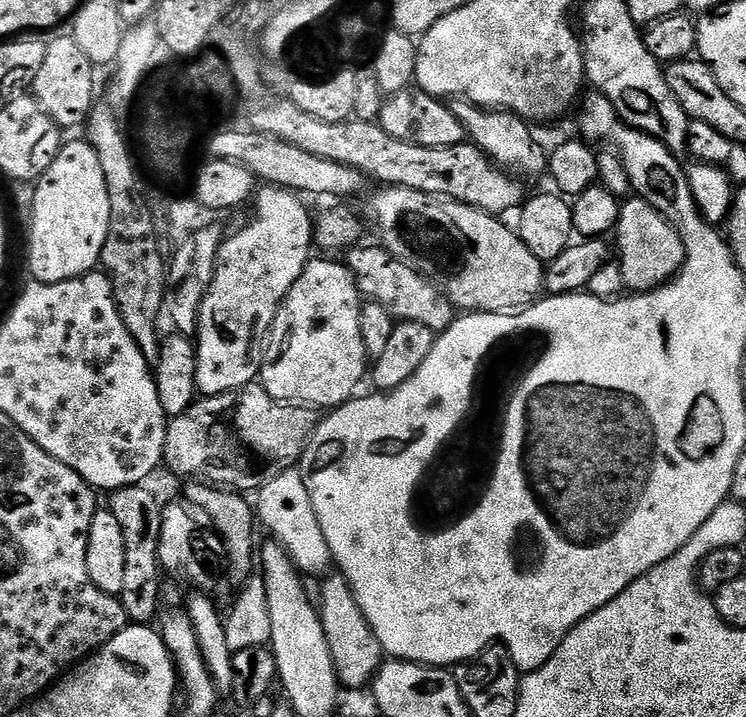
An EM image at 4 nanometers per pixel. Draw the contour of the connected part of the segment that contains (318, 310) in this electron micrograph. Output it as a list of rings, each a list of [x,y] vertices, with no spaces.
[[[324,259],[328,260],[309,260],[298,282],[290,286],[272,324],[268,343],[264,346],[264,361],[258,377],[259,387],[264,388],[270,398],[281,400],[283,404],[297,404],[300,408],[313,410],[331,410],[353,399],[358,392],[356,387],[363,380],[365,383],[366,369],[370,364],[366,346],[362,346],[362,297],[356,289],[356,280],[343,263],[335,264],[332,261],[335,259]]]

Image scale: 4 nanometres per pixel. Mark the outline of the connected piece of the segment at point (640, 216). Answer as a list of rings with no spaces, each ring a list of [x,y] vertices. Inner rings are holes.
[[[628,198],[620,205],[620,217],[614,233],[614,248],[620,251],[618,263],[622,270],[624,287],[629,293],[652,292],[668,283],[680,273],[688,257],[678,230],[669,222],[665,213],[654,210],[650,202],[639,198]]]

